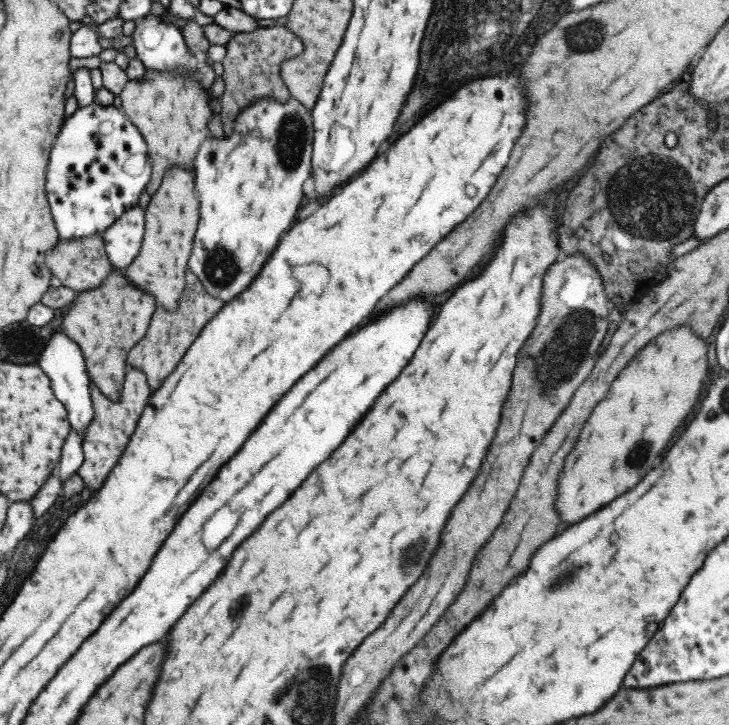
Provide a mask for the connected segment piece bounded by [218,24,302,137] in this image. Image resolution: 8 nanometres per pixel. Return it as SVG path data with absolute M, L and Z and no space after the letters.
M283 24L257 27L251 32L235 33L225 44L225 55L220 61L223 68L223 94L220 102L220 123L224 137L231 134L236 116L254 100L270 99L285 102L290 94L280 77L280 64L288 57L297 56L302 51L302 40Z

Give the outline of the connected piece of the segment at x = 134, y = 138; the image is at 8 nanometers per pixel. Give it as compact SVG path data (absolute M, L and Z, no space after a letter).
M91 103L64 118L56 140L48 150L44 174L46 201L58 234L58 240L80 239L89 235L102 234L126 210L139 204L141 192L148 183L151 163L146 145L136 126L113 105Z

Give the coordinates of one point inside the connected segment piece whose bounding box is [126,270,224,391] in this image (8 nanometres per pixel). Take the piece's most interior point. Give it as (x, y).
(169, 333)

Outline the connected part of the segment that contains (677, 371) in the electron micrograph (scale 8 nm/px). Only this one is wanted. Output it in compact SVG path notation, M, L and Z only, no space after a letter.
M688 324L665 330L641 348L613 379L605 396L589 413L575 444L564 458L554 500L554 509L561 522L575 524L583 520L587 514L599 510L601 504L607 504L619 494L627 492L625 488L633 488L647 470L659 464L657 458L661 458L661 452L679 430L677 424L683 424L701 396L707 374L707 348L704 339L697 336Z

